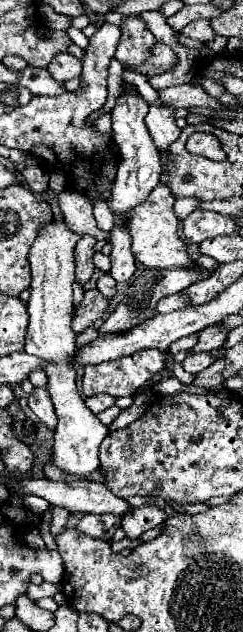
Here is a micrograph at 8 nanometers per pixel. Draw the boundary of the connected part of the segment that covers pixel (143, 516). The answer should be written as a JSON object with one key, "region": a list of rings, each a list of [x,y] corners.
{"region":[[[150,504],[150,506],[142,506],[142,508],[132,508],[130,512],[124,514],[122,520],[122,530],[126,532],[126,536],[130,540],[136,540],[140,534],[144,534],[146,530],[150,530],[152,526],[158,526],[166,520],[166,514]]]}

